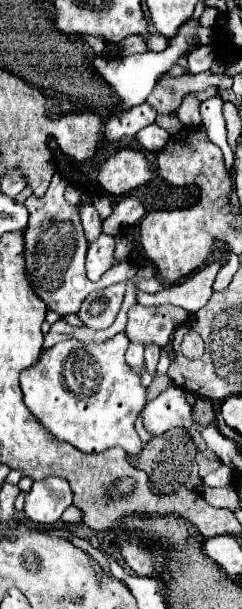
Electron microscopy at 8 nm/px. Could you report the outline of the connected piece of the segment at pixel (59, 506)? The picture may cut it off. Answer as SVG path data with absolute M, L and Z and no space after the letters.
M59 476L35 480L25 498L25 514L37 524L53 524L71 506L73 494Z

